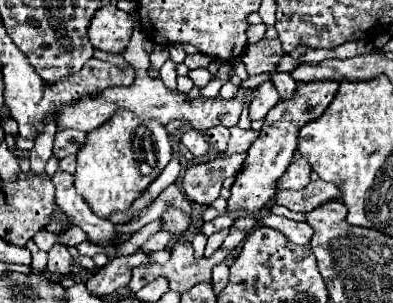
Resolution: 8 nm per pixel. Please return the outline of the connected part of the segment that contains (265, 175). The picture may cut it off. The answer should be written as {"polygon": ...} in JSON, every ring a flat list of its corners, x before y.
{"polygon":[[321,80,321,82,307,82,307,84,297,84,295,96,289,100,279,100,273,110,263,120,263,128,257,136,257,140,251,144,245,164,235,176,235,182,231,186,231,198,227,202,227,212,249,212,255,214,263,210,263,206,275,196,277,180,285,174,293,160,293,152,297,148,297,130,311,122,317,120,327,106,331,104,333,96,339,90,339,82,333,80]]}

